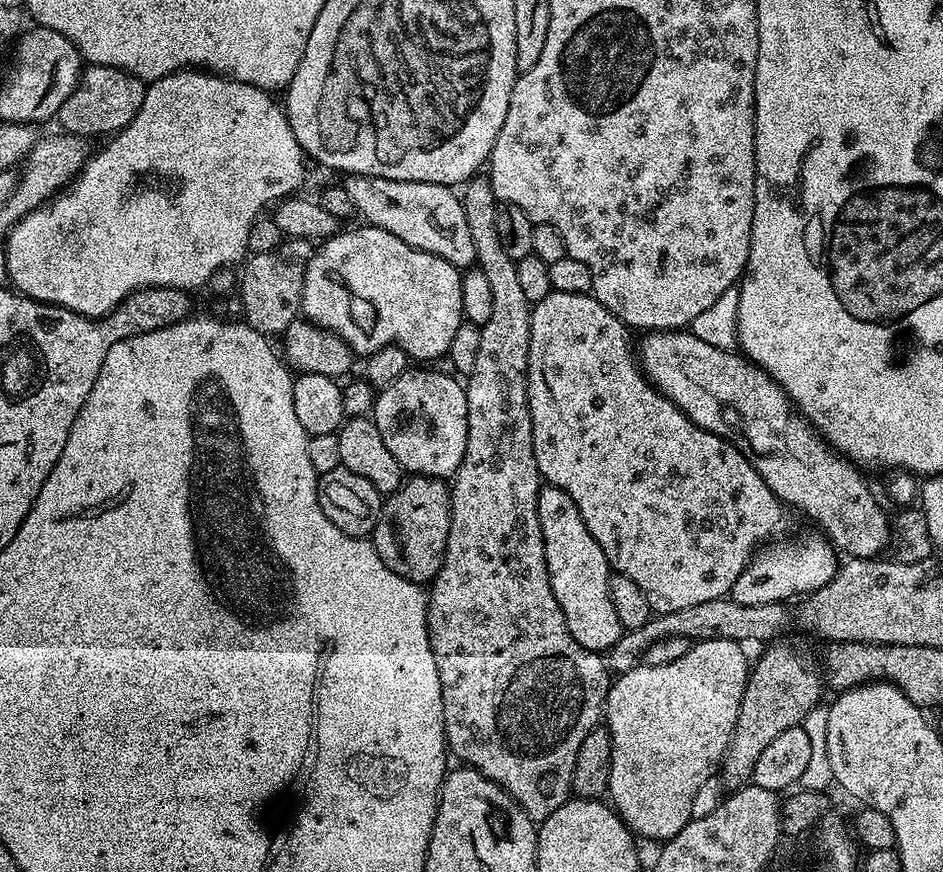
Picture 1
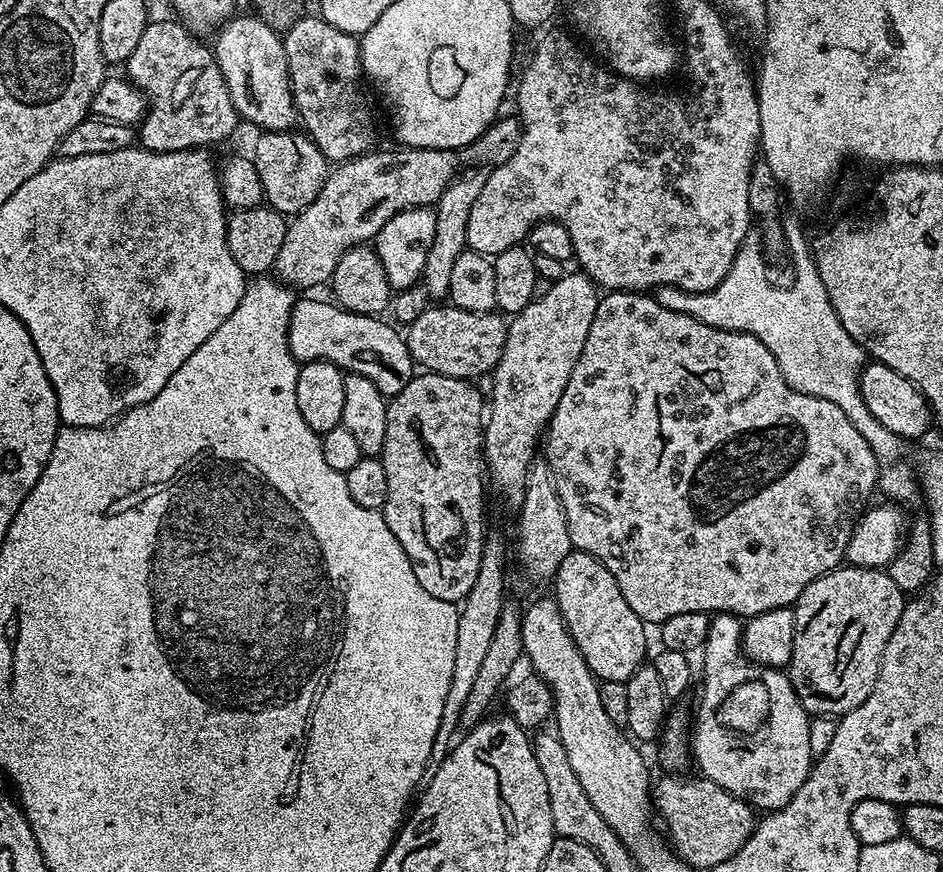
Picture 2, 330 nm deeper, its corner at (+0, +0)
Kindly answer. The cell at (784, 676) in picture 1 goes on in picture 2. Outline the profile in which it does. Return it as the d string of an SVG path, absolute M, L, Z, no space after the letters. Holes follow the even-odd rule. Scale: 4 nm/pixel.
M855 566L831 568L826 574L814 578L814 582L810 582L810 586L806 586L806 590L802 590L802 594L796 599L794 605L794 650L790 662L786 665L786 675L792 681L805 712L812 716L839 718L850 710L862 706L862 702L866 702L866 698L870 698L870 690L874 690L874 682L878 678L878 670L884 657L886 642L890 642L890 634L894 634L894 630L898 626L898 618L902 618L902 610L906 603L906 593L896 584L895 575L888 573L887 576L886 573L887 571L878 568L858 568Z

